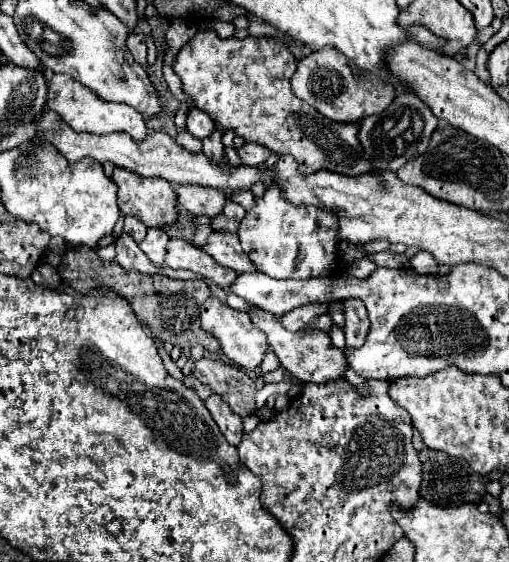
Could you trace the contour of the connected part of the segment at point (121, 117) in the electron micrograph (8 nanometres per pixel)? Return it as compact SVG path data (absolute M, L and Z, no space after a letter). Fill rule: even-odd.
M53 75L49 79L49 91L47 91L47 109L55 111L73 131L87 131L87 133L115 133L115 131L125 131L129 133L135 141L141 141L147 133L147 125L143 115L135 111L133 107L127 107L125 103L111 103L107 99L99 99L91 89L83 87L71 75Z

